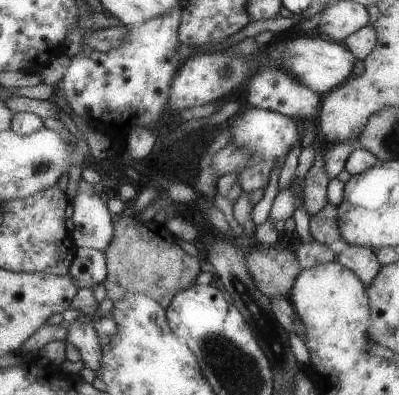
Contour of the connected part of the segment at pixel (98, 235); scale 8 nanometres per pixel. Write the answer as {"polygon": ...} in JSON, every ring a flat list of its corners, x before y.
{"polygon":[[81,177,76,180,74,199,71,203,74,229,70,237,77,248,87,247,103,251,112,237,112,214,108,211,106,204,99,199,99,195,95,194,92,186,93,184]]}

